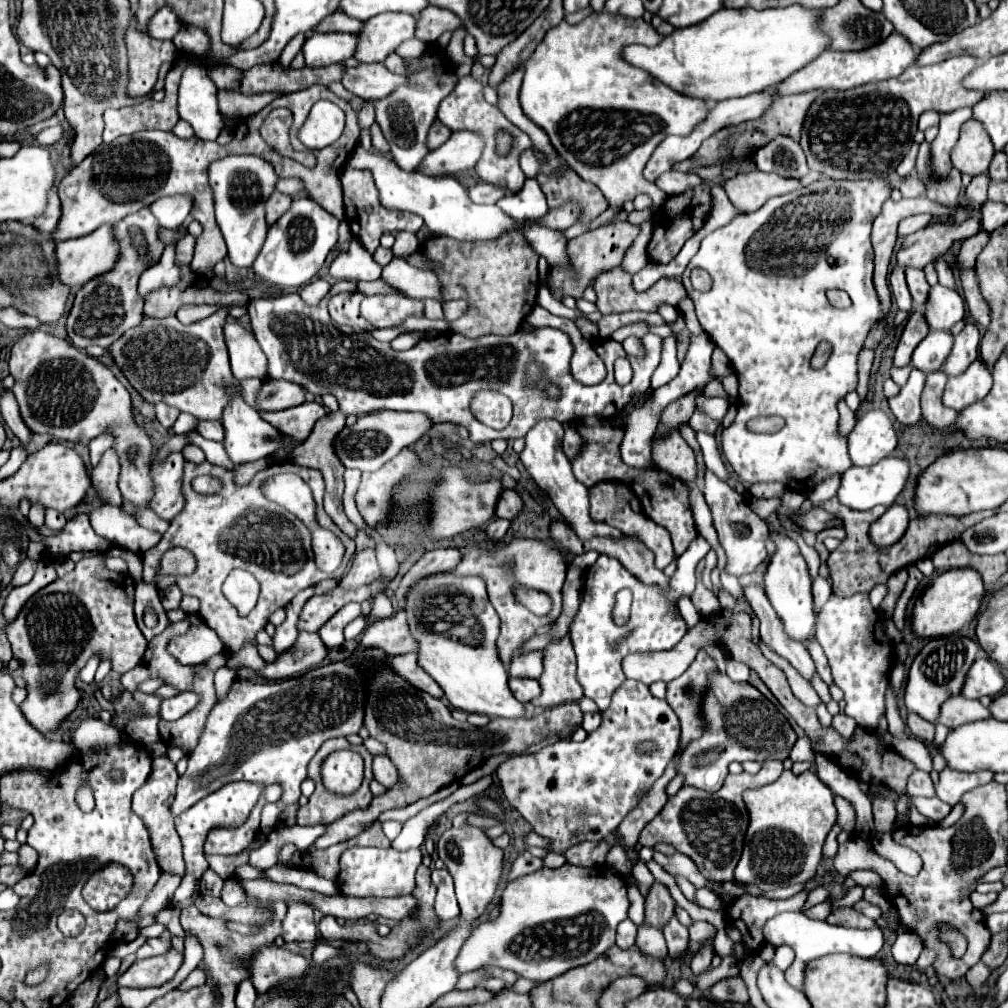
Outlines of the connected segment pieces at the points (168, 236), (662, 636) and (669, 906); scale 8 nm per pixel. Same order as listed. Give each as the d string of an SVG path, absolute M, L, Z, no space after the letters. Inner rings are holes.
M181 225L181 227L177 227L177 229L165 229L165 227L159 227L159 241L163 243L163 245L169 245L169 243L173 243L175 239L181 239L181 237L185 237L187 235L187 229Z
M599 555L599 559L585 571L583 603L569 633L577 653L577 681L583 685L585 697L593 699L599 711L607 709L615 689L619 689L619 685L625 681L625 675L621 673L621 661L625 655L667 651L675 647L685 633L687 625L679 615L677 605L669 605L657 587L637 581L623 565L619 565L617 559ZM619 589L631 589L633 593L631 619L623 627L615 625L611 619L613 599Z
M653 881L647 897L645 897L645 923L663 927L669 917L675 913L675 899L671 897L667 885L661 881Z

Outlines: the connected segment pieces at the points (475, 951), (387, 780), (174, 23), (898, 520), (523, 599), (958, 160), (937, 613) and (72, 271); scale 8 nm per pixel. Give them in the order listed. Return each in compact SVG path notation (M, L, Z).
M565 863L559 869L539 869L535 873L517 877L503 891L499 917L495 921L479 923L471 937L465 941L455 967L459 973L475 971L485 965L497 965L503 969L511 969L517 975L531 981L551 981L569 969L579 965L587 965L609 947L615 945L617 925L627 919L629 899L627 899L627 883L623 877L615 875L607 865L597 865L593 869L573 867Z
M373 755L373 775L381 785L391 787L397 779L395 773L397 773L395 765L391 763L391 759L387 755Z
M167 5L161 7L147 23L147 33L155 39L173 39L179 29L181 29L181 23L177 21L175 13Z
M891 505L873 525L871 525L871 541L875 545L887 547L903 537L909 525L909 513L905 505Z
M515 585L513 593L515 593L517 601L519 601L521 605L525 605L525 607L527 607L533 615L537 615L537 617L543 617L543 615L547 615L547 613L551 611L551 599L549 599L549 595L545 595L545 593L541 593L541 591L527 589L527 587L523 587L523 585Z
M969 119L961 127L961 137L957 145L951 149L951 161L953 161L953 167L959 169L961 173L975 177L975 175L987 173L993 153L995 149L985 129L975 119Z
M963 567L963 569L947 569L939 577L931 581L931 585L925 589L921 603L915 603L913 609L913 631L919 637L939 637L939 635L953 635L967 627L979 613L981 603L985 595L985 585L981 579L981 573Z
M101 225L91 235L79 237L79 239L67 239L57 243L57 259L59 259L59 279L69 285L71 289L81 289L87 281L93 277L99 277L101 273L109 273L115 263L119 261L121 245L115 237L115 229L111 225Z

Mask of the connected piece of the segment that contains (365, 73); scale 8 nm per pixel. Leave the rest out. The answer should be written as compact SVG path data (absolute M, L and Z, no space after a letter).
M361 63L355 69L347 69L343 75L343 87L363 99L381 99L393 93L397 87L405 85L407 79L391 73L383 63L365 65Z

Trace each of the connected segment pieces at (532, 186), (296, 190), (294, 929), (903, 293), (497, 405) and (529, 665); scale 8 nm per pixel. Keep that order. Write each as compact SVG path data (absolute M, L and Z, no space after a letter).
M527 179L519 193L505 195L497 205L503 209L503 213L515 217L515 221L539 221L539 217L543 217L543 213L549 209L537 179Z
M279 179L277 185L275 185L275 189L281 191L281 193L285 193L285 195L291 195L291 197L303 195L303 185L297 179Z
M291 903L287 917L283 921L283 939L291 941L315 941L317 927L313 921L313 907L305 903Z
M895 267L891 271L891 277L889 277L889 287L891 287L891 295L897 303L897 307L901 311L911 311L911 295L909 295L909 289L907 289L907 283L905 283L905 273L903 273L903 267Z
M479 391L471 399L471 413L485 425L503 429L511 417L513 417L513 407L507 397L495 391Z
M531 651L513 657L509 665L509 675L511 677L529 677L529 679L539 679L543 673L543 653L541 651Z

